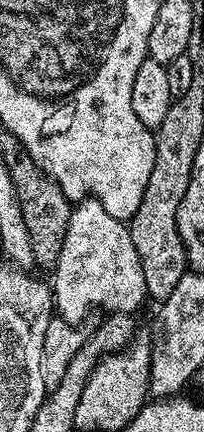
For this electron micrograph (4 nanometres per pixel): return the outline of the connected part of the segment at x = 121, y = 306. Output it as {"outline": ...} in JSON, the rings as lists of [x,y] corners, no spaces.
{"outline":[[[93,199],[77,202],[71,208],[68,235],[64,235],[64,247],[60,247],[60,259],[54,264],[52,276],[57,316],[73,325],[82,325],[89,309],[134,315],[148,301],[144,271],[132,243],[129,224],[112,219],[101,203]]]}

